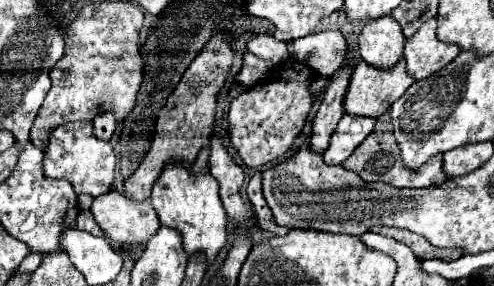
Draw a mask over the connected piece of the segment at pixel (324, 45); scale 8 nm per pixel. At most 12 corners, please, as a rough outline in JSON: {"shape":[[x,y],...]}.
{"shape":[[340,30],[288,44],[292,60],[330,76],[344,60]]}

